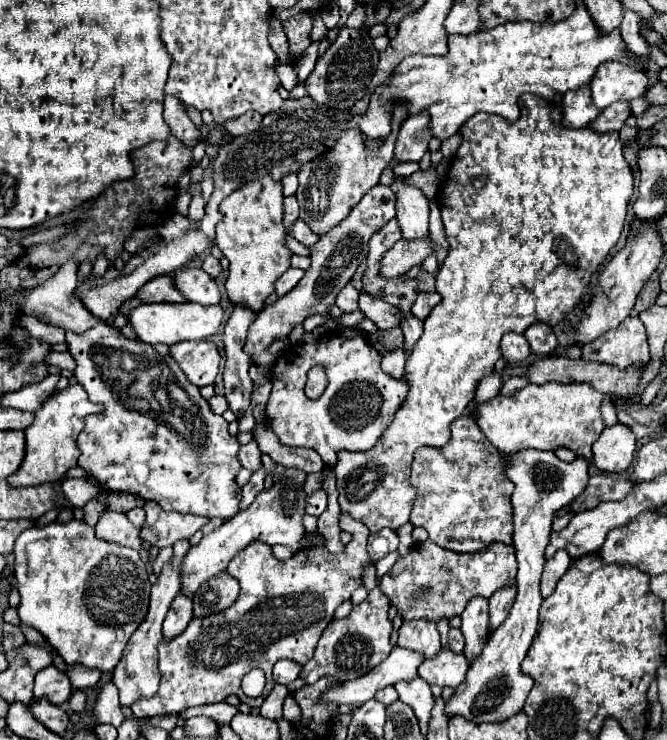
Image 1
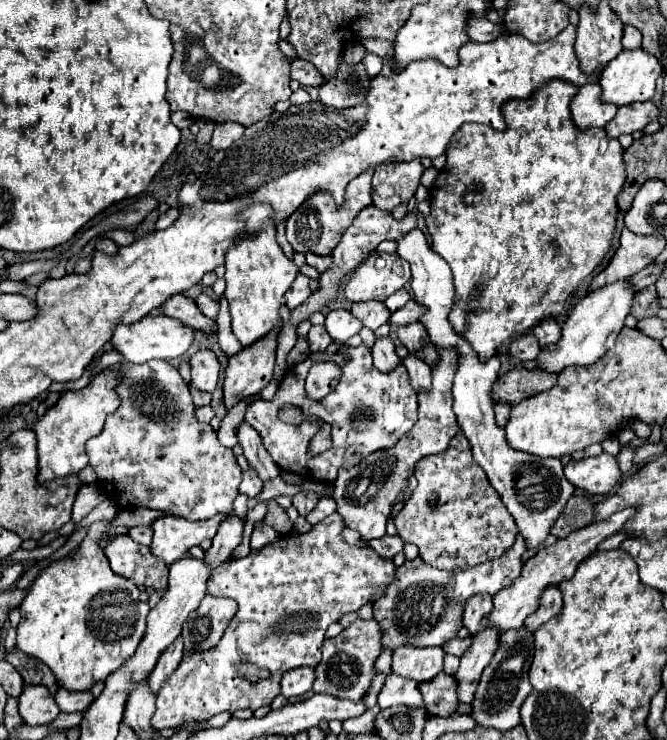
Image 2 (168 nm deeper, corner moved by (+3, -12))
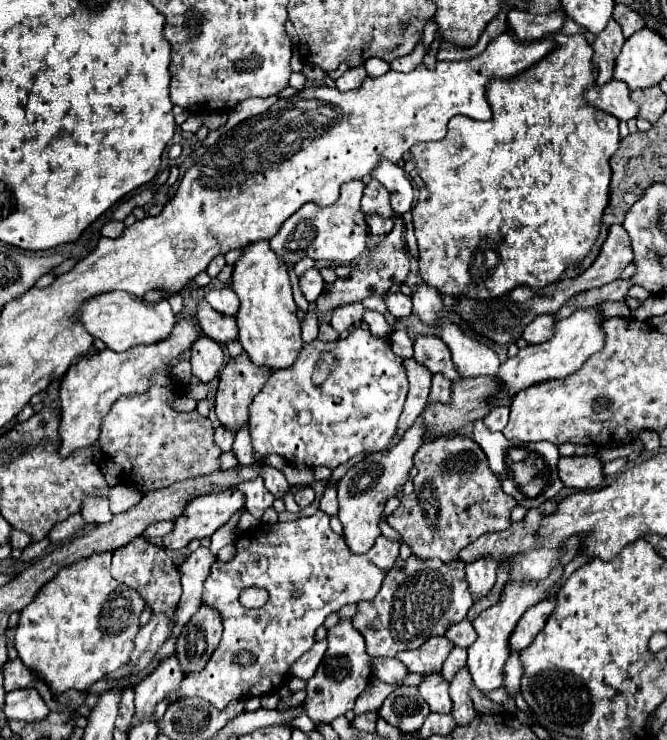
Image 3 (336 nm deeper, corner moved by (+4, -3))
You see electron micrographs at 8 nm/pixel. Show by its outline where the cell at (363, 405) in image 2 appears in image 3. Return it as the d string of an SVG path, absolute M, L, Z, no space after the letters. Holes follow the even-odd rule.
M354 328L346 338L340 338L336 342L322 342L314 340L306 344L296 362L290 368L274 370L266 386L256 394L256 398L250 404L250 436L256 456L268 456L268 454L280 454L290 464L302 464L302 466L328 466L334 470L340 464L346 464L350 458L384 450L390 440L394 438L398 430L398 418L404 408L408 384L406 384L406 372L402 368L402 358L396 356L390 348L390 342L382 344L382 340L374 340L368 330ZM318 352L332 352L334 358L340 360L340 366L330 374L330 378L314 386L312 384L312 368L316 364Z

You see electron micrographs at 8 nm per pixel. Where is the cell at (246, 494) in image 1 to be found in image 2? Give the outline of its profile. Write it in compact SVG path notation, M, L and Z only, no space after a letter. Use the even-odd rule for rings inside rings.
M231 515L229 519L225 519L219 525L217 535L213 537L213 545L209 551L205 551L203 559L209 561L207 565L211 565L211 569L219 567L223 561L227 561L233 555L235 547L241 543L241 539L243 539L243 521L235 515Z

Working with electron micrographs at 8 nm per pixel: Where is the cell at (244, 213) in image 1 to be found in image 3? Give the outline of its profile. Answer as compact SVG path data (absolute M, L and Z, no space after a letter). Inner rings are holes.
M258 240L242 248L242 256L234 264L232 290L240 298L240 310L236 314L238 322L238 342L250 360L258 366L288 368L298 352L302 350L300 322L296 318L296 304L292 298L292 286L284 260L270 250L266 240Z

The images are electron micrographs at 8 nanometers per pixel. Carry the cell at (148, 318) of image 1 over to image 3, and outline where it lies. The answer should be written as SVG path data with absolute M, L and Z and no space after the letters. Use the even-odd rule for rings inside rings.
M106 292L106 294L94 296L82 306L82 310L78 312L78 318L84 322L86 330L90 330L94 338L102 340L114 352L124 352L138 344L156 344L160 340L166 340L176 324L174 312L168 300L148 302L128 292Z

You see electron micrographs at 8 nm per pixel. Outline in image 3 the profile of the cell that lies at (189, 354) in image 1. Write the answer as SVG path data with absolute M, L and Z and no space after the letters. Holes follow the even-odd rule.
M198 338L192 344L192 374L202 380L202 382L210 382L214 376L218 376L222 364L224 364L224 354L218 342L214 342L212 338Z

